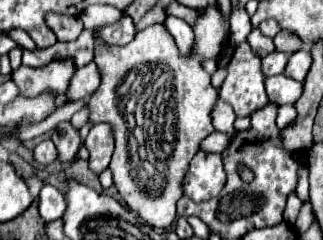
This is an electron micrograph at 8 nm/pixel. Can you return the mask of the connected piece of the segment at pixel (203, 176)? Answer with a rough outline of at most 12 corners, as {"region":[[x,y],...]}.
{"region":[[198,152],[184,194],[204,202],[224,188],[220,154]]}

